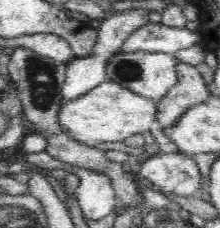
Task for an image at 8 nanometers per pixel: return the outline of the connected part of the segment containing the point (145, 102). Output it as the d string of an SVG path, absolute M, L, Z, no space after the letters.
M105 81L87 94L63 103L58 110L58 121L75 141L87 146L124 141L132 134L150 130L150 124L155 121L158 112L153 101L153 98L143 98L115 82Z

